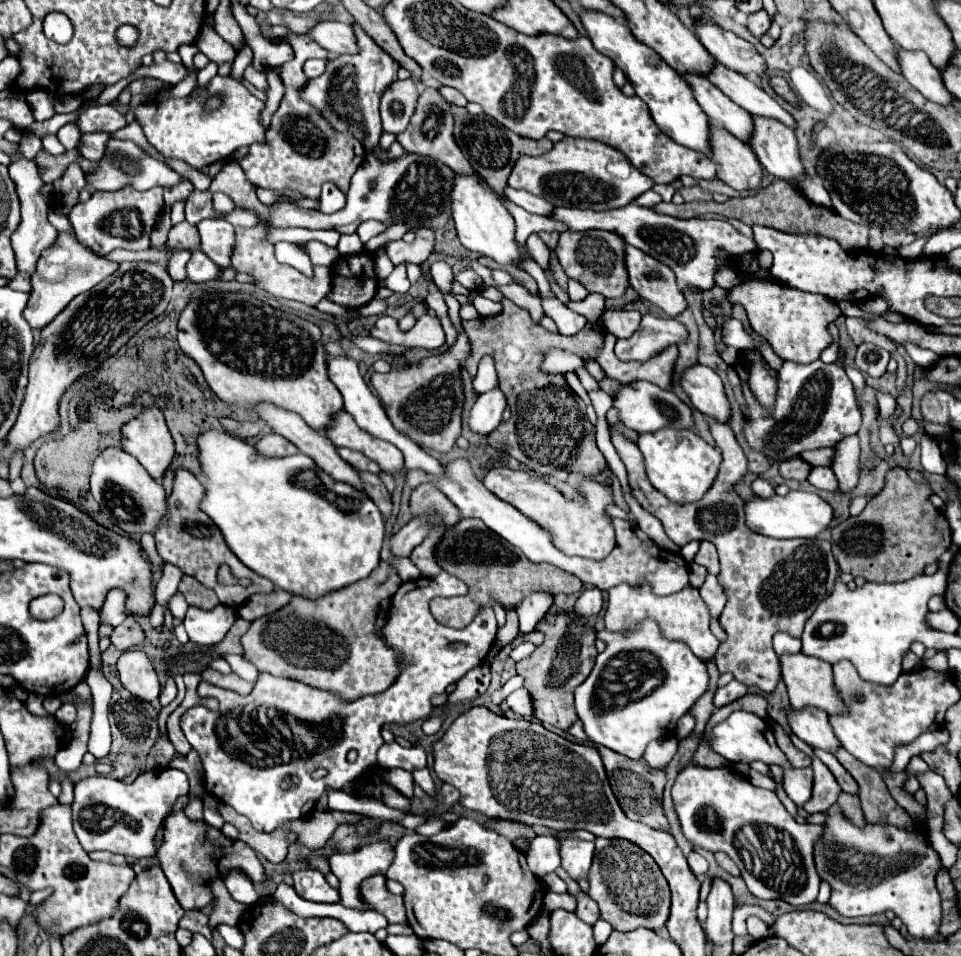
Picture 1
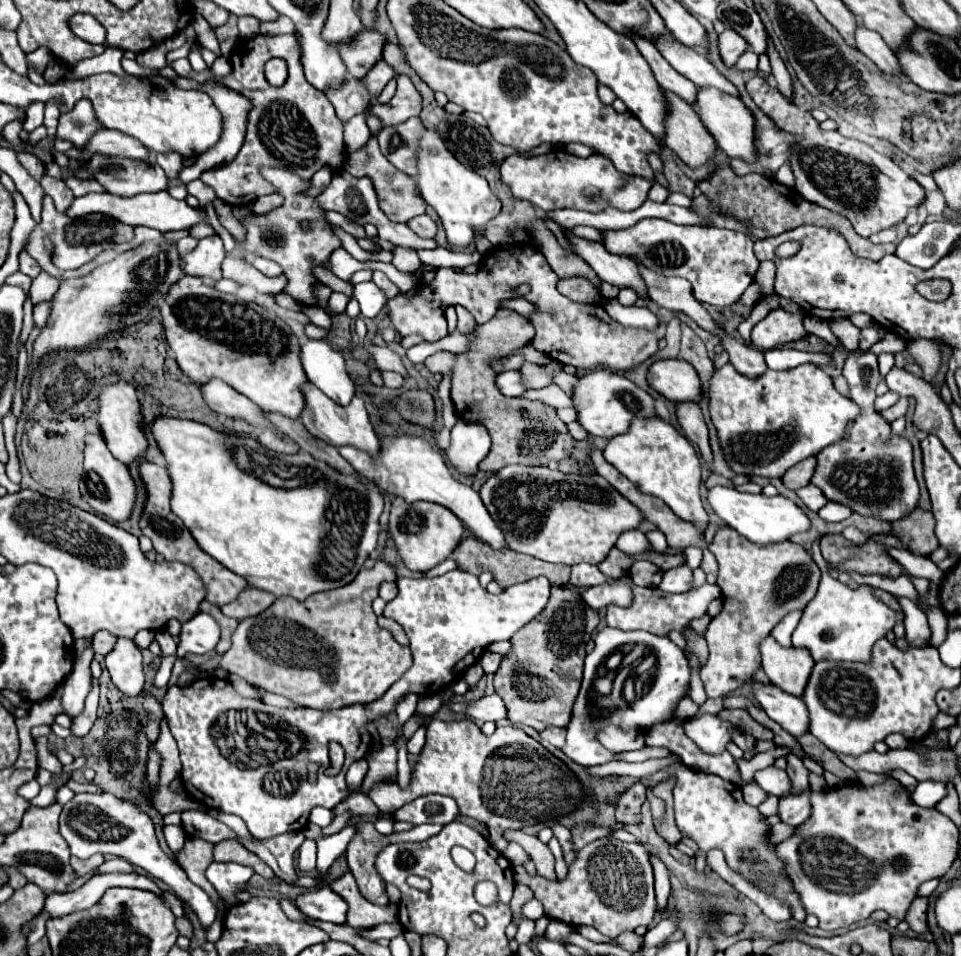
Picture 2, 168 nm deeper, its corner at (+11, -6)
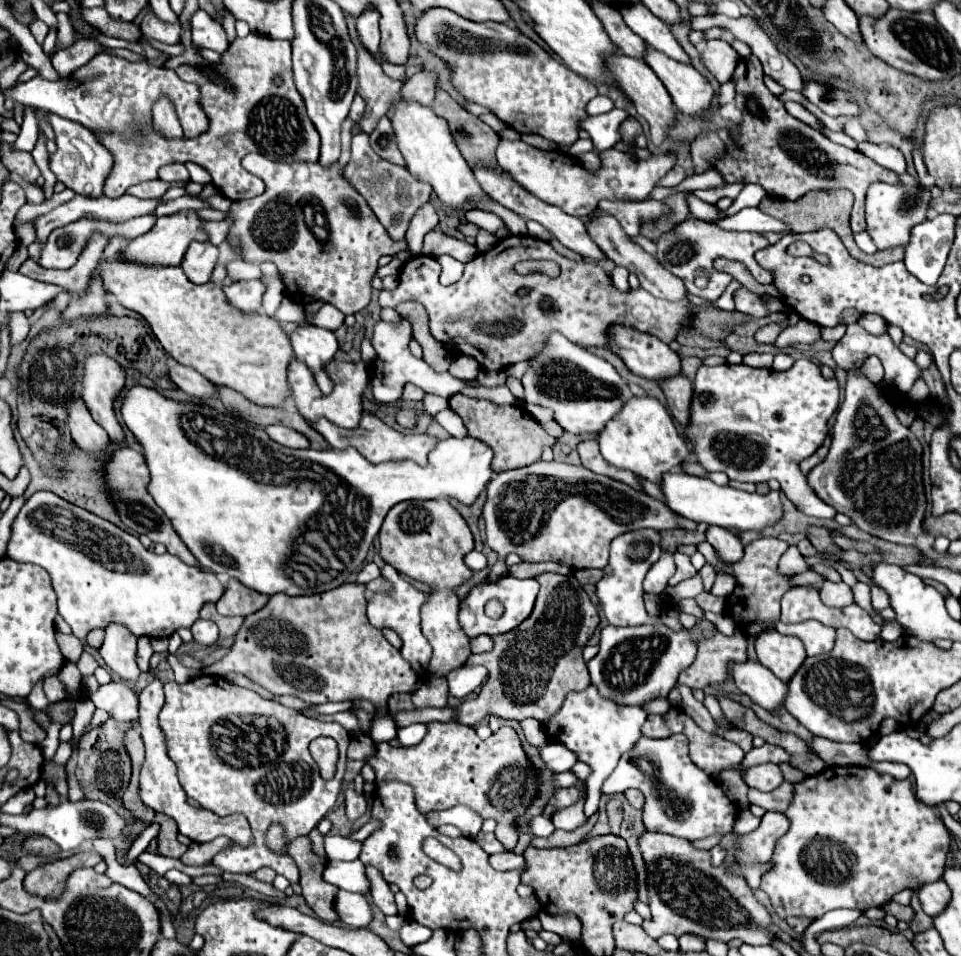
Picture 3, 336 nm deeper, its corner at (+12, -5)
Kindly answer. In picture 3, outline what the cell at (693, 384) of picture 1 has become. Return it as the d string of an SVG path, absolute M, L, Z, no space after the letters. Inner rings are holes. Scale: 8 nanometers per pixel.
M612 327L610 335L610 351L620 355L634 375L656 383L680 375L680 355L660 339L630 327Z

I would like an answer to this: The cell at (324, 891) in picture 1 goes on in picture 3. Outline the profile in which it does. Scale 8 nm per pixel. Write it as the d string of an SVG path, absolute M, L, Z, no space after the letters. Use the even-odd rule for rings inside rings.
M338 891L334 909L338 913L338 919L344 925L350 927L366 927L372 919L372 911L364 895L360 893L348 893L348 891Z

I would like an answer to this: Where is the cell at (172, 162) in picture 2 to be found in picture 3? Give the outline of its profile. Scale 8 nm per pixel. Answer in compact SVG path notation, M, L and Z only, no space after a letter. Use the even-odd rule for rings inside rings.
M164 99L154 105L154 127L168 141L182 137L182 127L180 127L180 123L176 119L174 107Z

